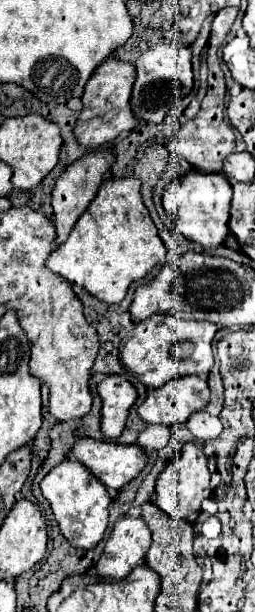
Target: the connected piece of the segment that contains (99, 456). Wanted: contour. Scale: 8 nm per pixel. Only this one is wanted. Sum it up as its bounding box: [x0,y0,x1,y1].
[72,438,148,490]

